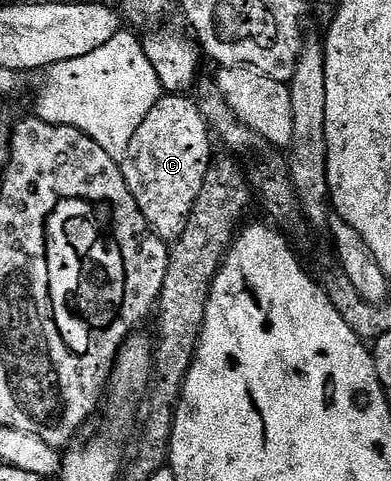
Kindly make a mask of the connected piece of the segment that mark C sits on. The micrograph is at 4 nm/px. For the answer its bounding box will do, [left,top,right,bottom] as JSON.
[120,94,214,244]

